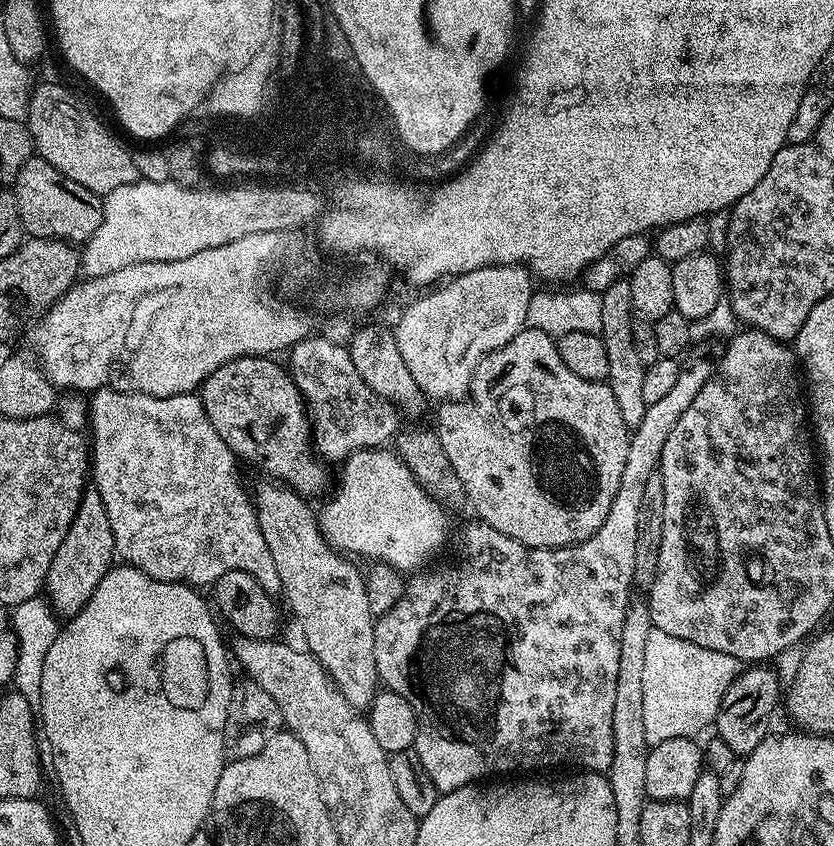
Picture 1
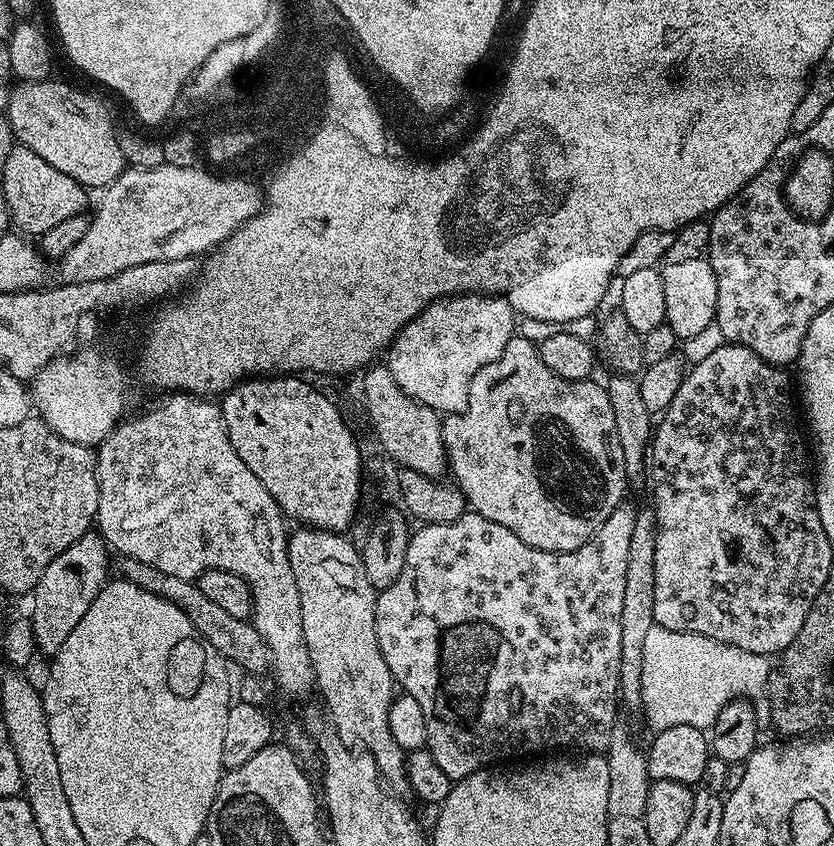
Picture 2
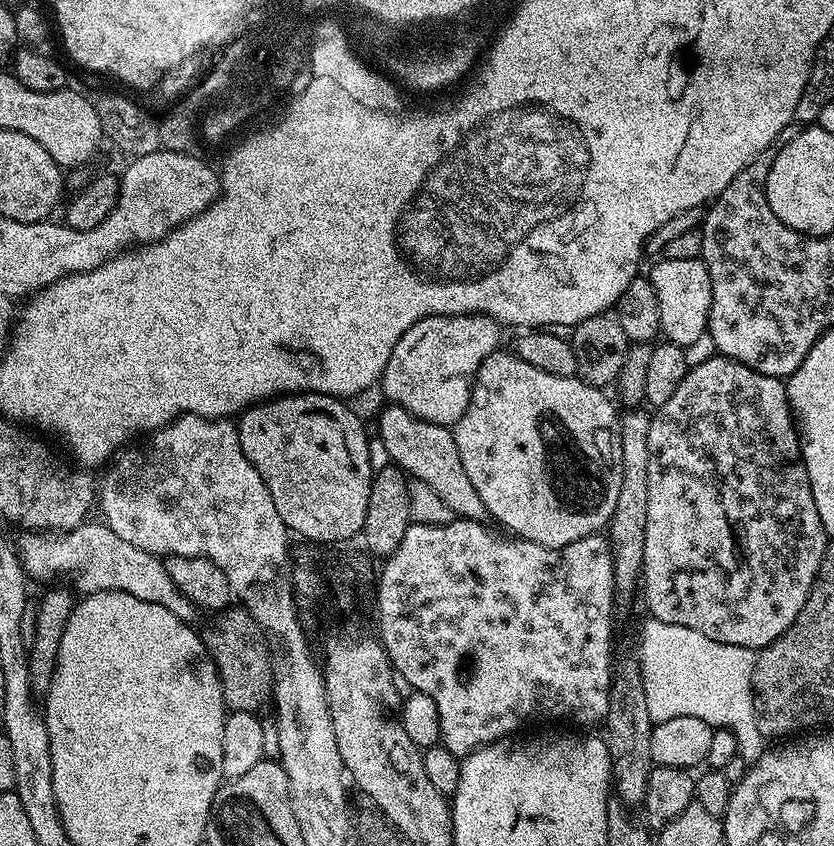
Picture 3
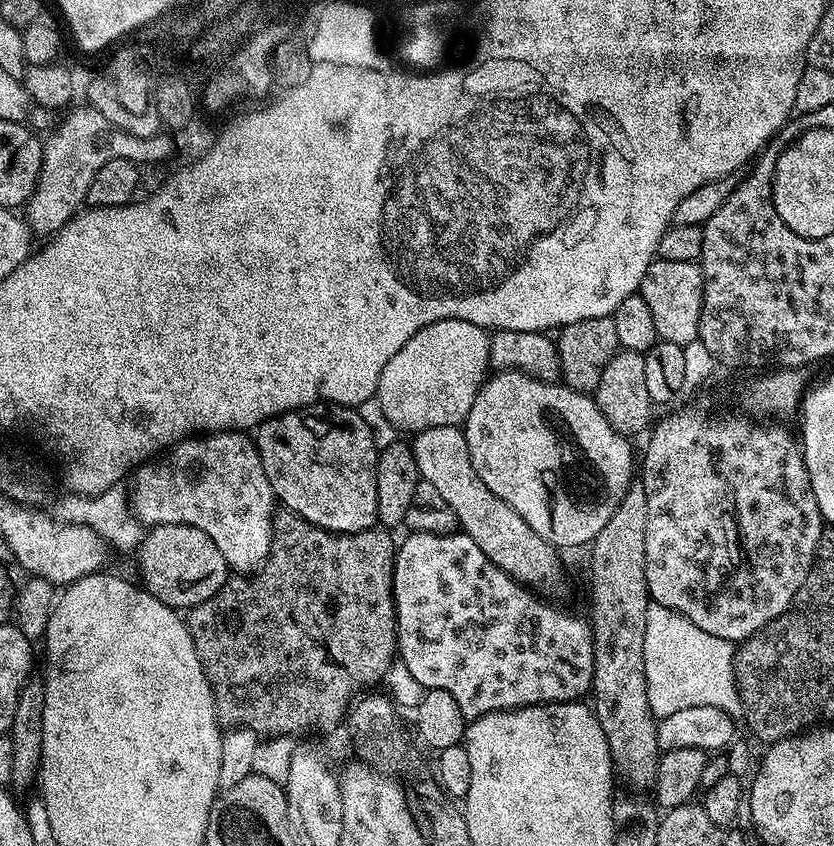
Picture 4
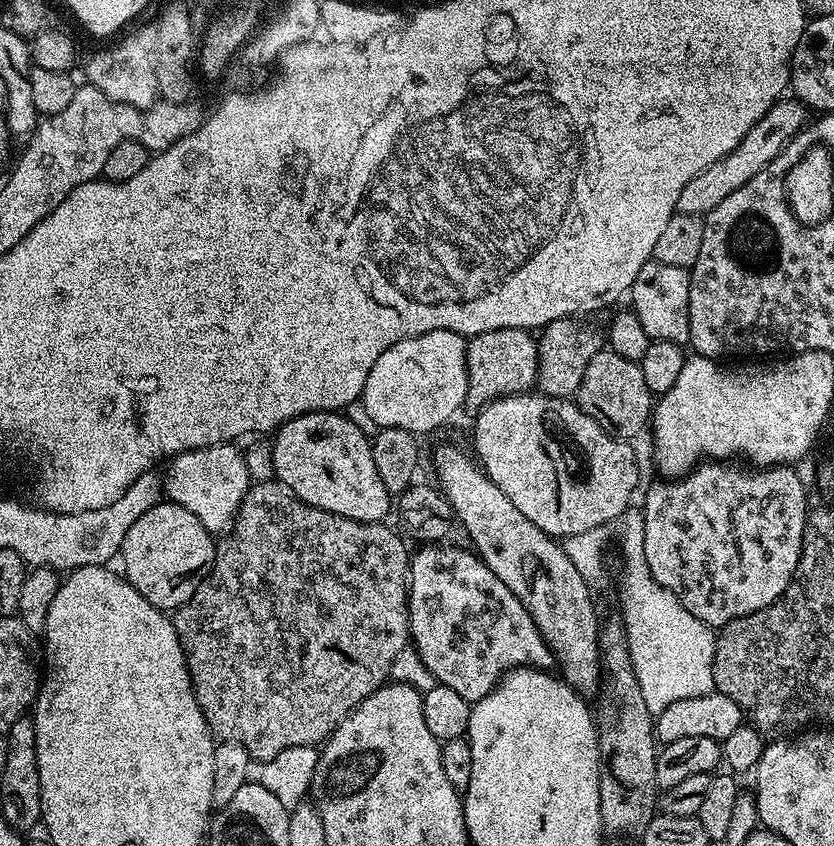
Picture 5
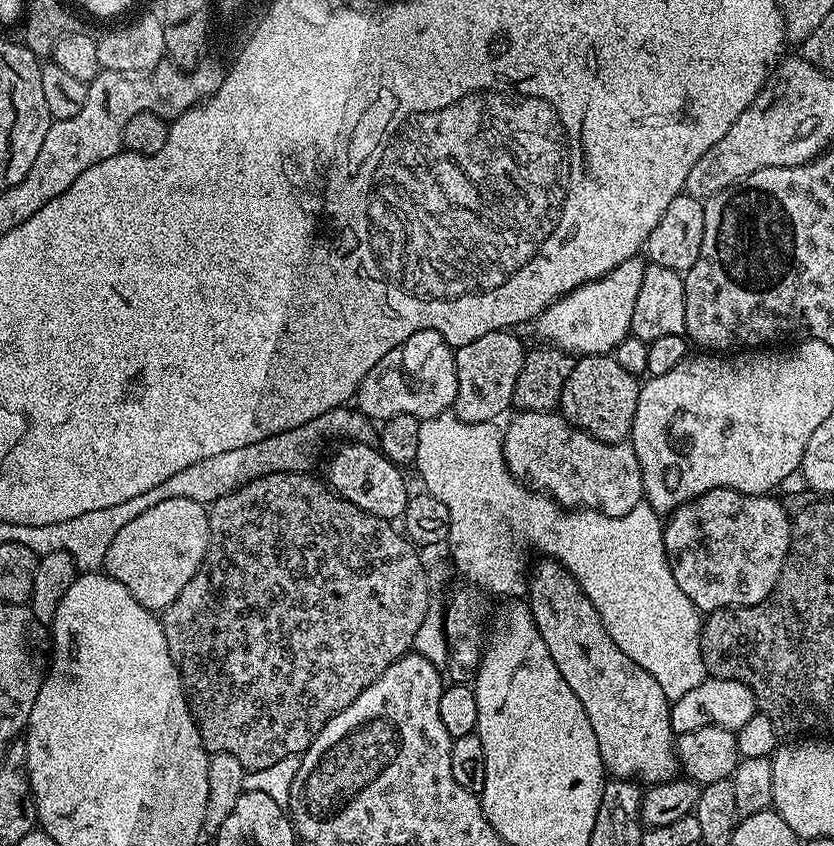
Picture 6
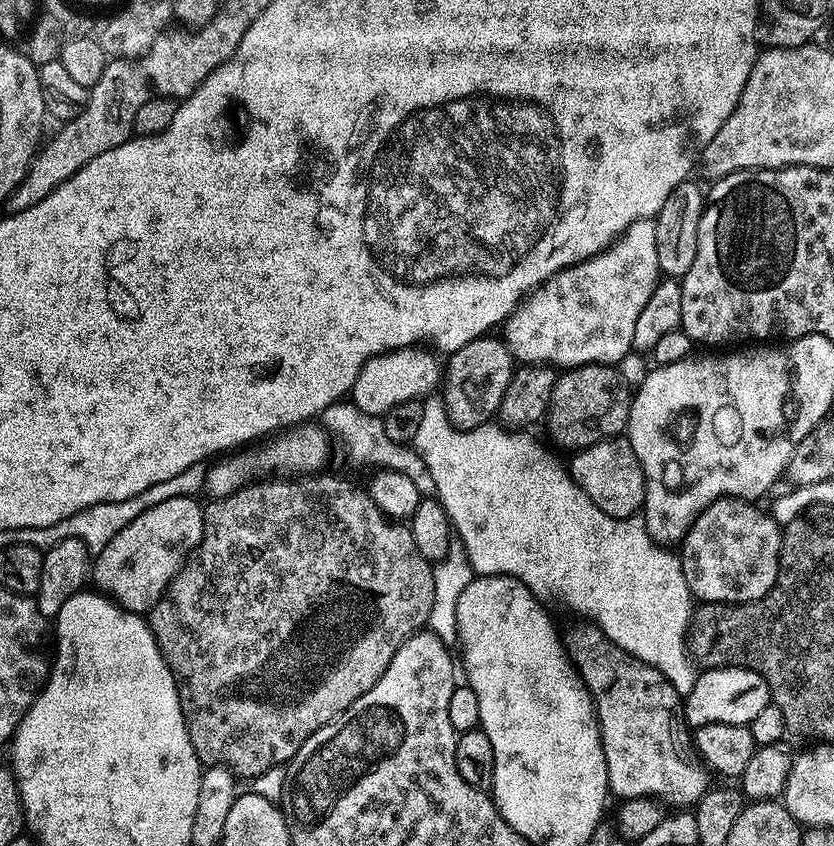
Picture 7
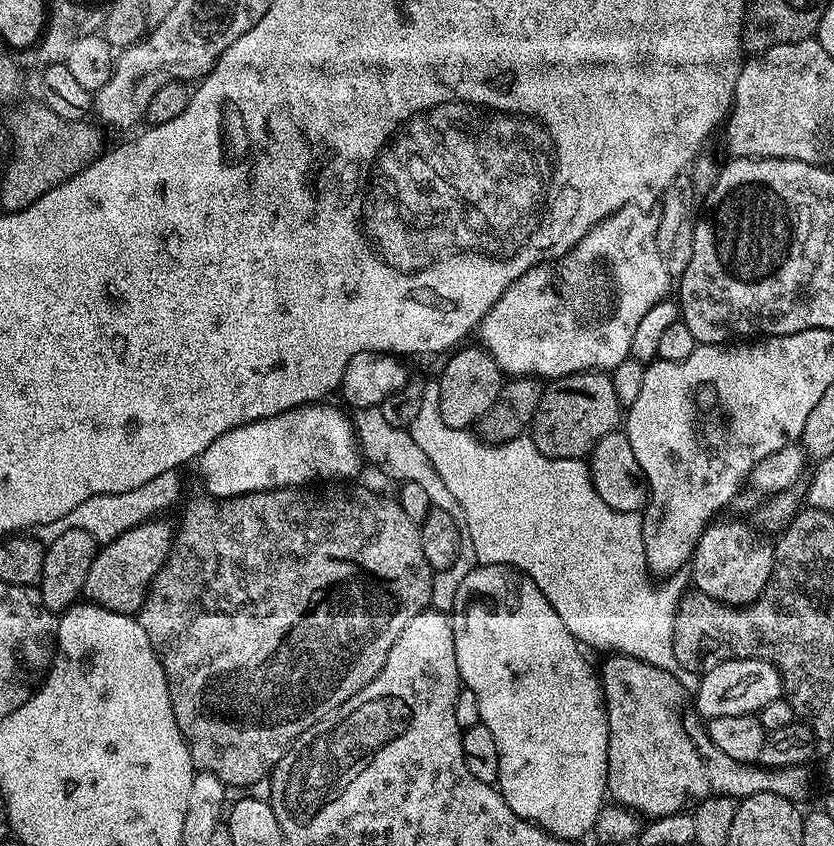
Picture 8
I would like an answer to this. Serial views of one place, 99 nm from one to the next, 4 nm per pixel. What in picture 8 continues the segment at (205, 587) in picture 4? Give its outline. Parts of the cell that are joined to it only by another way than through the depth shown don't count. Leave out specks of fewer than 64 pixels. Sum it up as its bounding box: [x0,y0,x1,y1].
[82,518,173,616]

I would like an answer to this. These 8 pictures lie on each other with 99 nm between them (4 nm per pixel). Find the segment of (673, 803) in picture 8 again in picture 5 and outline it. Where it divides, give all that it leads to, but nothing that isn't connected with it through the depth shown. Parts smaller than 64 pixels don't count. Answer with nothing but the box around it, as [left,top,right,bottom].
[432,444,602,694]

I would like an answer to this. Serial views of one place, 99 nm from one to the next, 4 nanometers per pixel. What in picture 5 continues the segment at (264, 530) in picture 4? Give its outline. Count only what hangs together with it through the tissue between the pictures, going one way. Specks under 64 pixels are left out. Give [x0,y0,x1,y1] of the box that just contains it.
[162,443,253,534]

